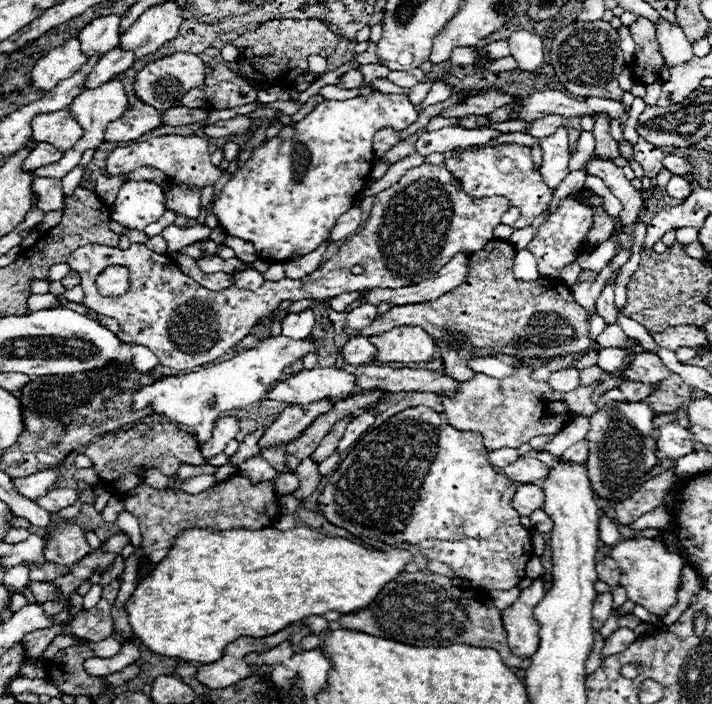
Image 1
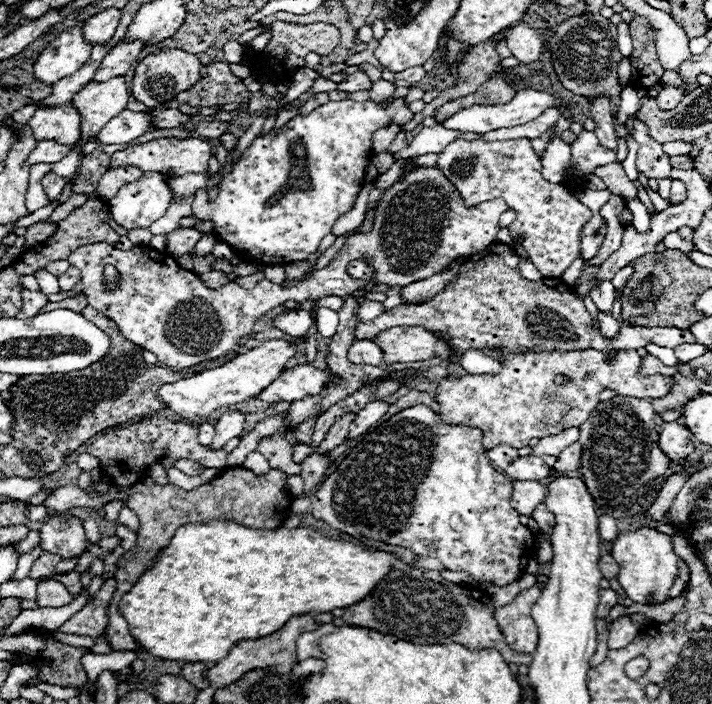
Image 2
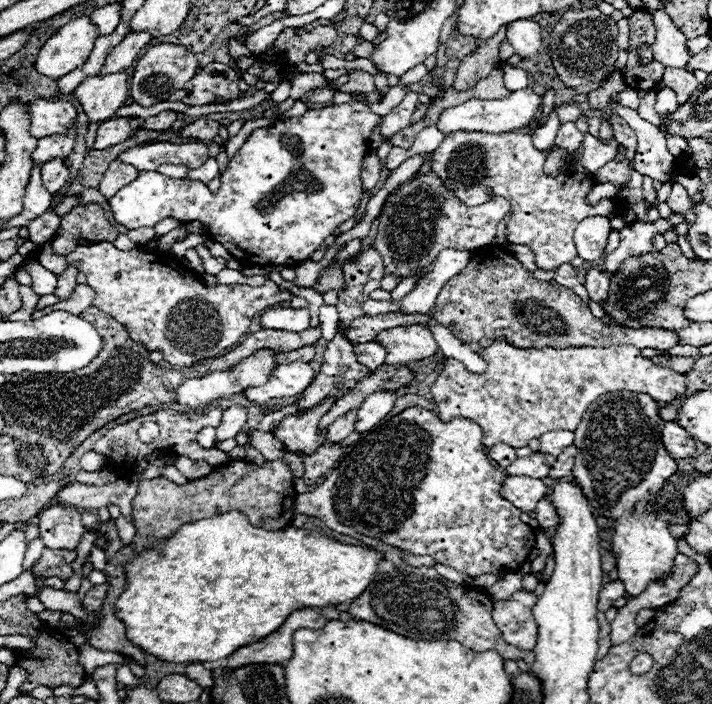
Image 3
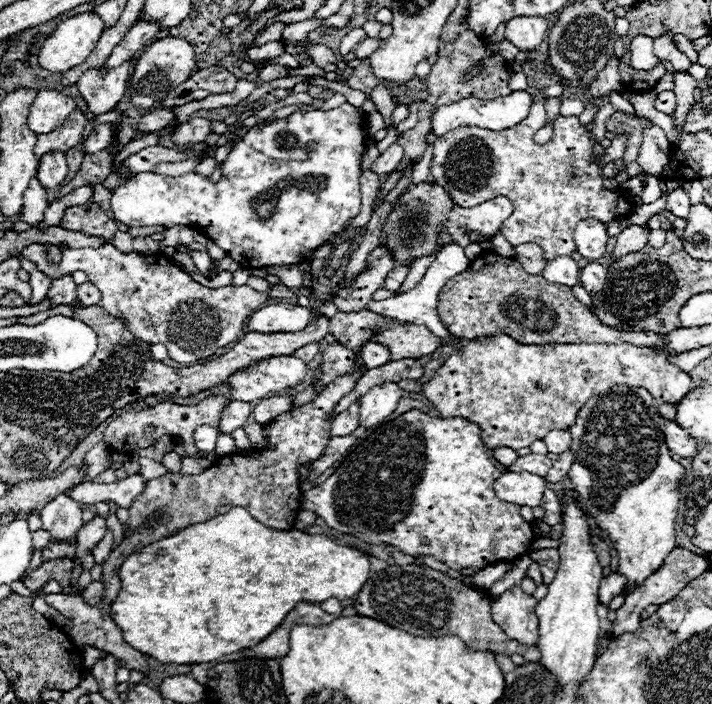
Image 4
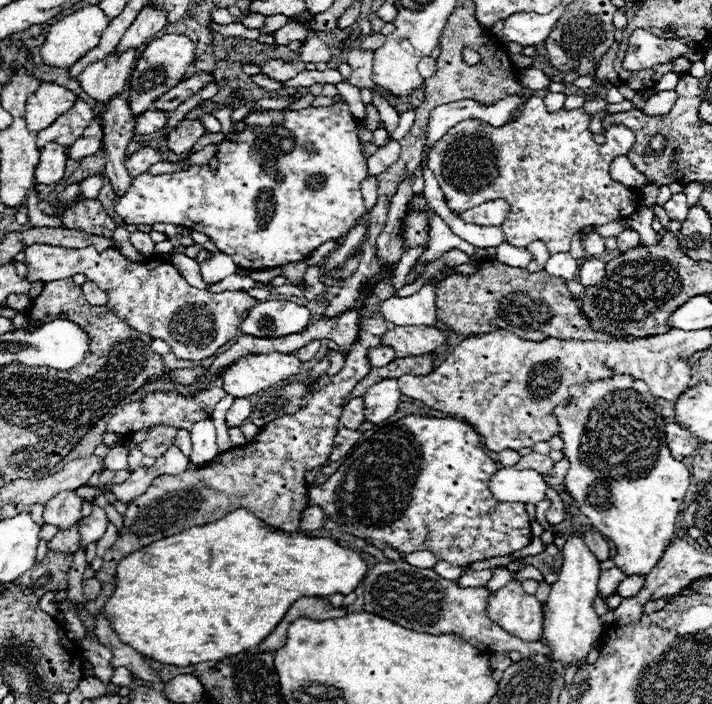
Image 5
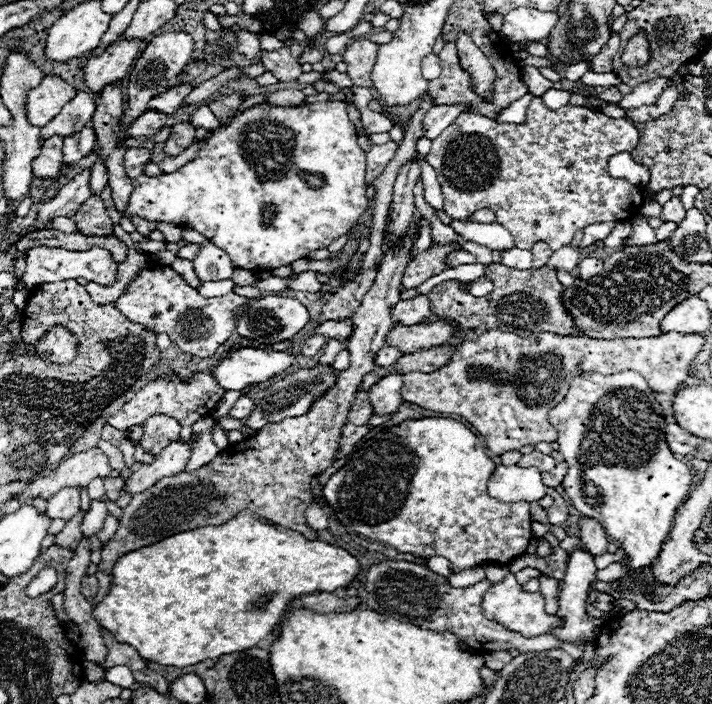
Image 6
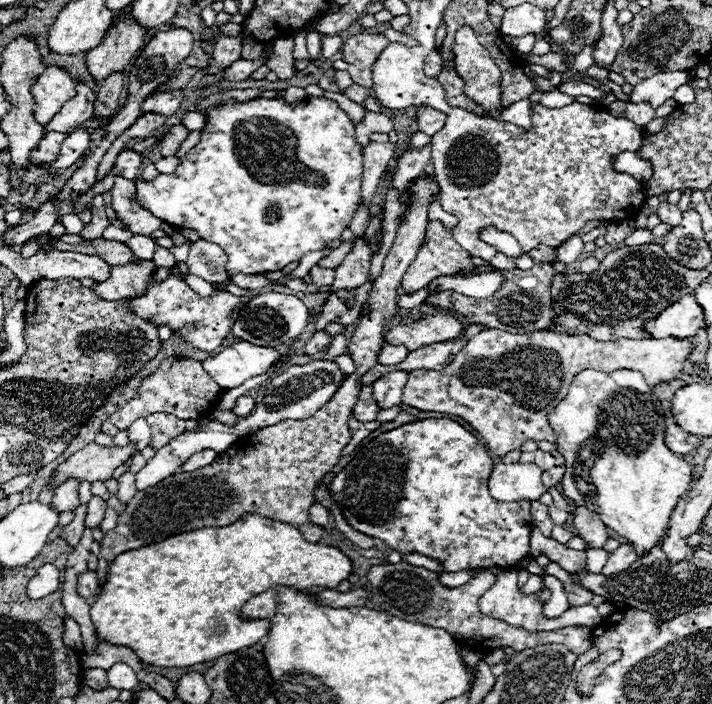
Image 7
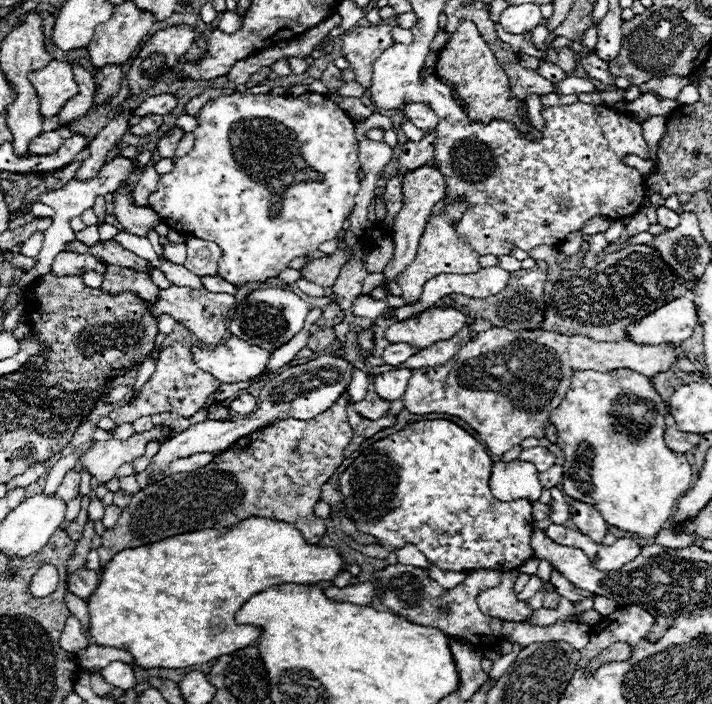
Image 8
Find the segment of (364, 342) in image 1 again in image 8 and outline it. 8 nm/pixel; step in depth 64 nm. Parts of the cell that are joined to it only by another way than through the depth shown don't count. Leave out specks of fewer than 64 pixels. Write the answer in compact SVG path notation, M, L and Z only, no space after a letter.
M398 342L398 344L390 344L390 346L386 348L382 360L384 360L386 364L390 364L390 366L400 366L400 364L404 364L404 362L406 362L412 354L416 354L416 352L418 352L418 348L410 348L410 344Z

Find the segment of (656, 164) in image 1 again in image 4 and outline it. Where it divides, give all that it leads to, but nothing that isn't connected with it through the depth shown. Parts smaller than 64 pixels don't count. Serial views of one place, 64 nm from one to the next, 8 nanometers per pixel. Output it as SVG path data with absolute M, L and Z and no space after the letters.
M658 126L644 130L644 140L642 140L640 158L638 158L638 164L642 166L644 174L660 176L660 170L668 160L668 152L670 152L668 138Z

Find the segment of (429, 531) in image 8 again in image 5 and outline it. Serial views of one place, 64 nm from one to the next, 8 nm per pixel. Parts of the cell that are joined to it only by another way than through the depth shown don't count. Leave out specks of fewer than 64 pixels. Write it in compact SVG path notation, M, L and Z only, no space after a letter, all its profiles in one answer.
M406 416L378 428L370 438L356 444L344 464L322 486L308 490L308 498L312 506L320 506L326 516L338 522L344 532L354 528L366 540L392 546L402 554L428 550L454 566L470 566L478 560L510 556L532 540L526 506L492 498L488 480L496 470L496 462L486 456L480 436L470 424L454 418Z

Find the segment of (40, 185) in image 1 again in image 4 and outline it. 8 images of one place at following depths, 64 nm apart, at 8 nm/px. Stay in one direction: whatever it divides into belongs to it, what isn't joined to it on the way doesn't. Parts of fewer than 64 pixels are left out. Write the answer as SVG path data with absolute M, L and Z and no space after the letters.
M48 152L46 156L40 158L36 178L40 180L40 184L44 188L54 188L54 186L62 184L66 174L68 174L68 166L66 166L64 152Z

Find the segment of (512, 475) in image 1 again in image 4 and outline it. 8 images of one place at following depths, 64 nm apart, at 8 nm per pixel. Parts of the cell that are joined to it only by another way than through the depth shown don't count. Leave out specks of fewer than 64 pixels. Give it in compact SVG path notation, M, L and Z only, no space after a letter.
M528 454L528 456L520 456L512 466L510 470L512 472L536 472L538 476L546 476L546 472L552 468L552 460L548 456L542 456L542 454Z

